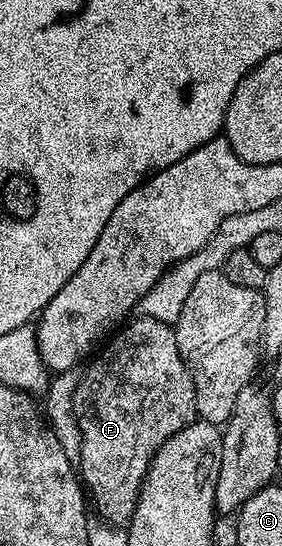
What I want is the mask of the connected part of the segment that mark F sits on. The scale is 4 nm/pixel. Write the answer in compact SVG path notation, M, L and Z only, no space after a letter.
M137 317L126 322L100 348L97 360L80 372L75 389L75 417L81 430L79 475L88 498L97 506L102 520L110 525L125 525L135 513L145 475L157 450L175 433L194 426L197 414L197 390L191 373L179 353L177 332L170 324Z

